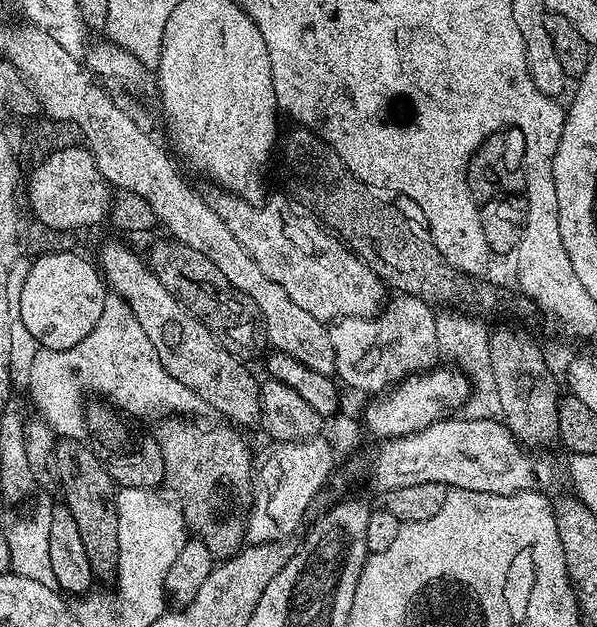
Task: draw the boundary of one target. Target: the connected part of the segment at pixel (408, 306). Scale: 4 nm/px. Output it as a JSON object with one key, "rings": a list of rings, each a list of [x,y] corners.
{"rings":[[[395,294],[373,319],[337,320],[329,333],[337,378],[367,393],[385,393],[411,375],[435,370],[440,363],[435,308],[411,295]]]}

